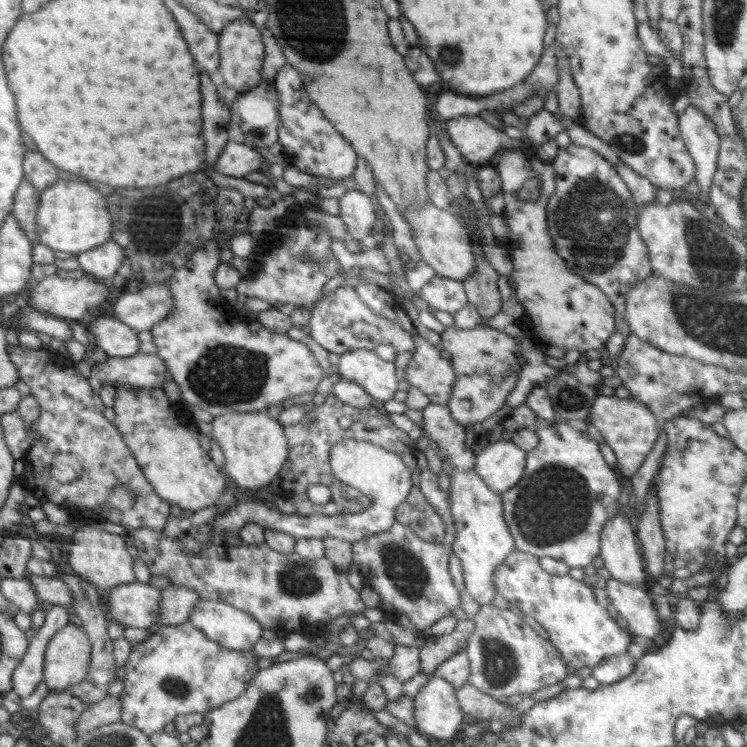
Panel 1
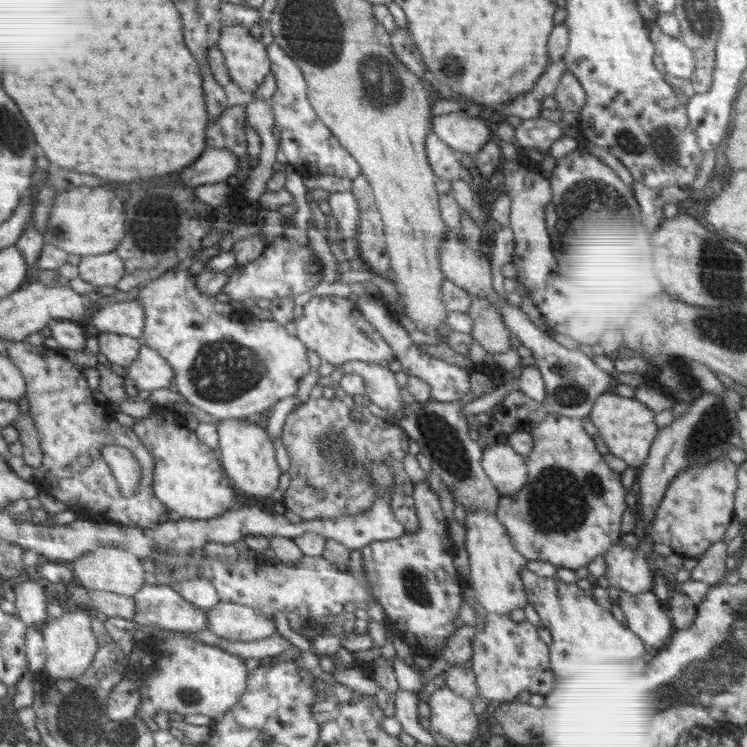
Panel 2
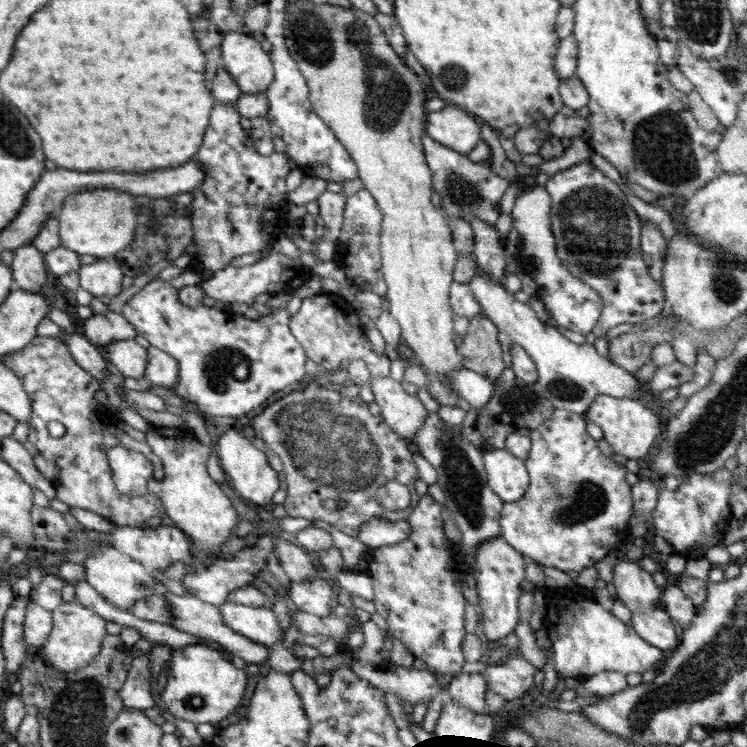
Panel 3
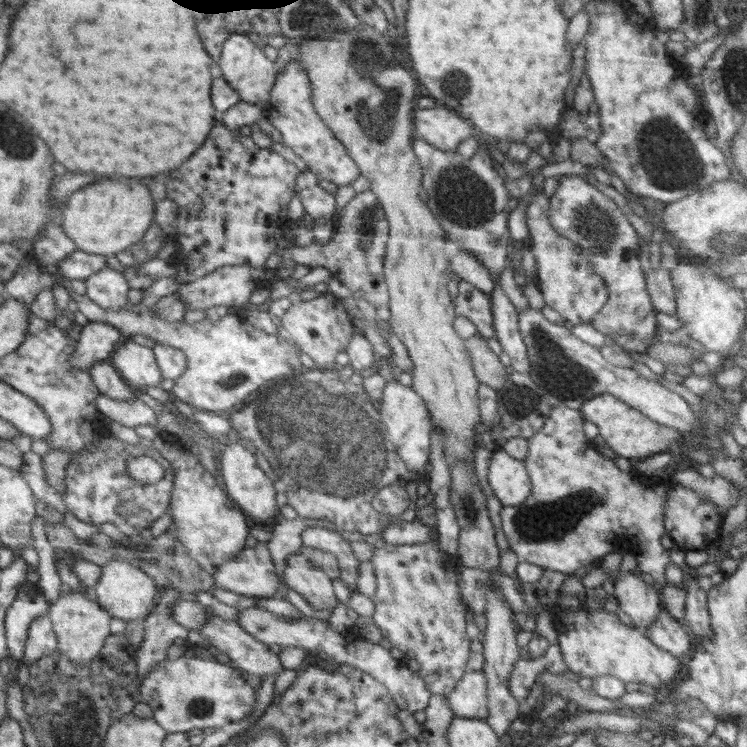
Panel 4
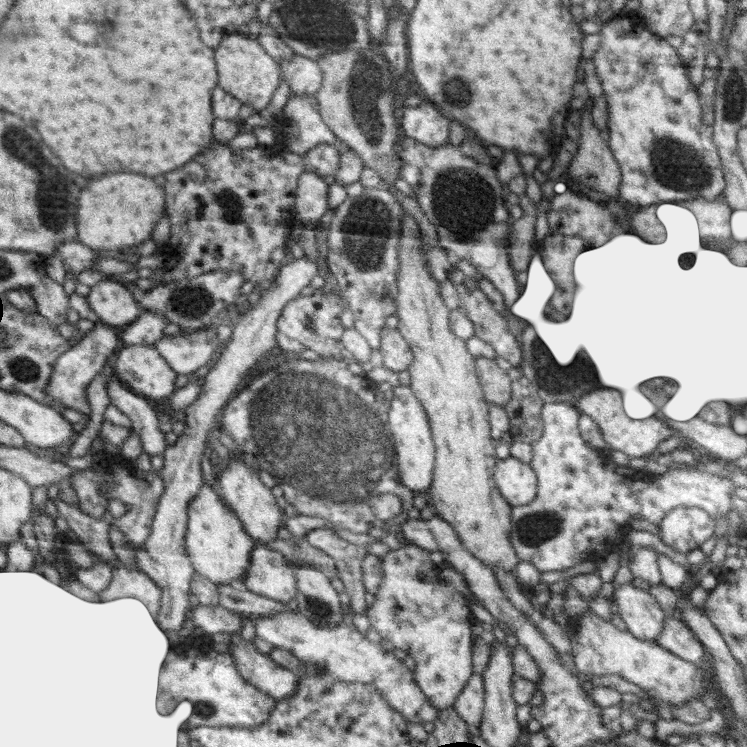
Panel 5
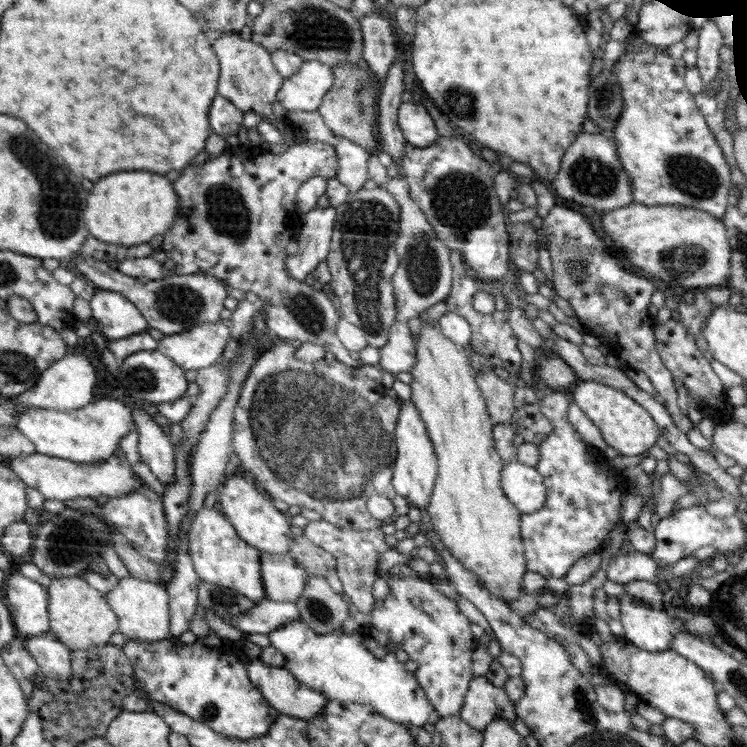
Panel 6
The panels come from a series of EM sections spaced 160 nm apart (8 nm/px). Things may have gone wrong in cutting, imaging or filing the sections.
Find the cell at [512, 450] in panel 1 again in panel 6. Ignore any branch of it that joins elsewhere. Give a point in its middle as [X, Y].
[523, 485]

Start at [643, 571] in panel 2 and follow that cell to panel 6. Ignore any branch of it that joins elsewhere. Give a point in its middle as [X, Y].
[650, 629]

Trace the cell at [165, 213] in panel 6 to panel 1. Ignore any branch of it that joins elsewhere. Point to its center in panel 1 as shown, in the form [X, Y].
[72, 217]

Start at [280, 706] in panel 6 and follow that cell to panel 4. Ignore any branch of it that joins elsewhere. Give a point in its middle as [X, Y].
[255, 660]

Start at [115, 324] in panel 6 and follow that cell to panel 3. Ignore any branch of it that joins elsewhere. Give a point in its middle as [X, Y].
[104, 279]

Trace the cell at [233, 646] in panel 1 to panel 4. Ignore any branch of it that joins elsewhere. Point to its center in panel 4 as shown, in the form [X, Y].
[408, 689]

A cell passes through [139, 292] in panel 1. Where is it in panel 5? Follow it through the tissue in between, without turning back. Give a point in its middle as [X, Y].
[74, 371]

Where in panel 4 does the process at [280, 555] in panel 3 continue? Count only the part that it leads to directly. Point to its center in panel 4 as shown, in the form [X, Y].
[302, 575]

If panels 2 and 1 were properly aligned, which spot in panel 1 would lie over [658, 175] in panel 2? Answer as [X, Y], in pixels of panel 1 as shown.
[658, 175]

